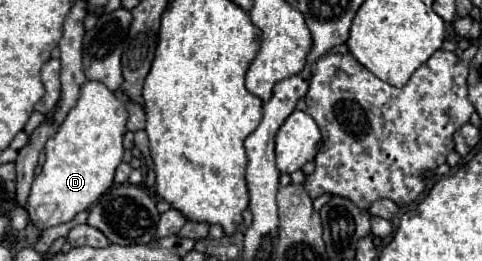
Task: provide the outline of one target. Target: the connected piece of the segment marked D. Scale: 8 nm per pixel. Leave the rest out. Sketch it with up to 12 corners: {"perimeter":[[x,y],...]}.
{"perimeter":[[99,81],[45,143],[27,199],[39,229],[111,187],[127,109]]}

